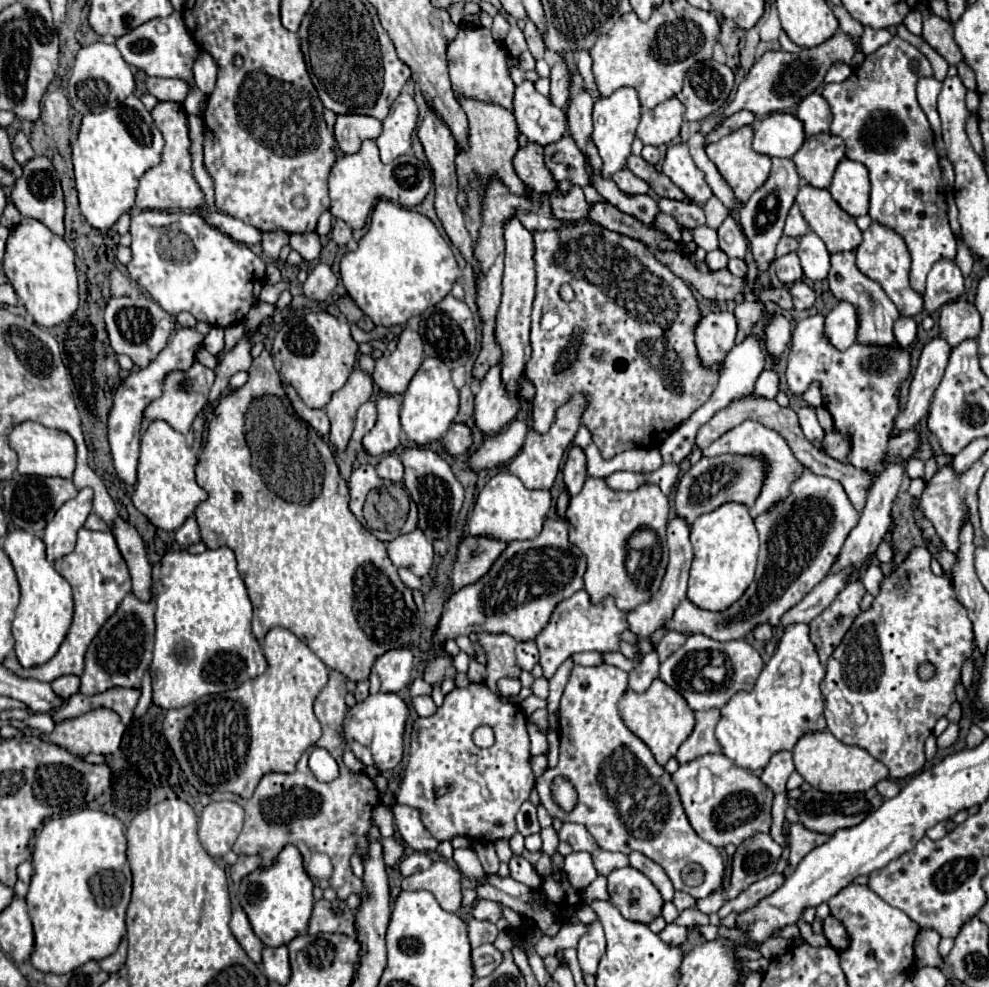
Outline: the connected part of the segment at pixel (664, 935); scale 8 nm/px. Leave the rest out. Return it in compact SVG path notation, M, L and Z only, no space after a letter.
M666 925L658 937L666 943L666 945L680 945L686 941L686 935L688 935L688 929L686 927L678 927L678 925Z

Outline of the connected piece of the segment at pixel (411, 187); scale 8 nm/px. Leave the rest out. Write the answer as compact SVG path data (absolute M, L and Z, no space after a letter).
M366 139L358 153L342 155L332 165L328 185L330 185L330 199L332 199L330 213L336 219L342 219L350 229L360 229L366 225L368 213L374 207L374 203L382 197L394 203L400 203L404 207L418 205L426 197L432 185L432 175L430 175L430 169L410 153L400 155L392 163L384 165L378 157L376 143L372 139Z

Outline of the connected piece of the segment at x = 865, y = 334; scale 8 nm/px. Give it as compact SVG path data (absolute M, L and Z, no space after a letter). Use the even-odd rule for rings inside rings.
M844 251L844 253L832 253L830 255L828 285L830 285L832 295L838 301L848 301L856 307L856 315L860 317L856 343L860 343L860 345L884 345L884 347L894 347L896 345L892 325L900 317L900 313L898 313L896 305L890 301L890 297L884 293L882 285L872 281L864 273L860 273L860 269L856 267L856 253L854 251Z

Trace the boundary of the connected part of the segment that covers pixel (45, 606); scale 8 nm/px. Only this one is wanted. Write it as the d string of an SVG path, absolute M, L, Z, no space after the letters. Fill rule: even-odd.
M16 529L8 535L4 551L10 557L20 583L20 605L16 609L16 619L12 621L12 635L16 641L14 653L20 665L30 669L48 663L62 645L72 623L72 589L68 581L46 561L46 549L40 537Z

